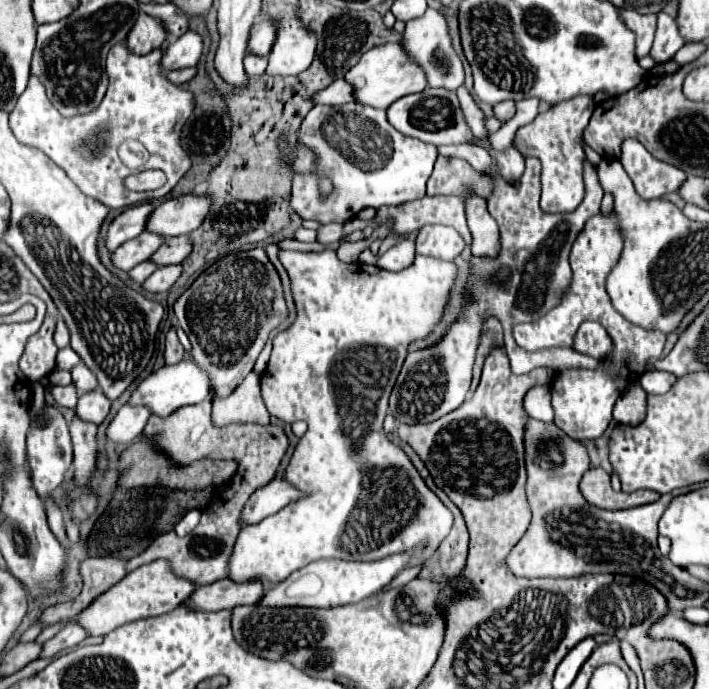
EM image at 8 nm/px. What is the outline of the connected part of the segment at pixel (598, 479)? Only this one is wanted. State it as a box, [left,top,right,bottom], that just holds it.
[580,468,660,510]

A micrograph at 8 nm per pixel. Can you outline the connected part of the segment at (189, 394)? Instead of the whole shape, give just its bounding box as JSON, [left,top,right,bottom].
[128,358,210,418]

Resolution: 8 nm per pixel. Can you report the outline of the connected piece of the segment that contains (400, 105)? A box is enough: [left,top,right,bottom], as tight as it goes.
[388,88,472,146]

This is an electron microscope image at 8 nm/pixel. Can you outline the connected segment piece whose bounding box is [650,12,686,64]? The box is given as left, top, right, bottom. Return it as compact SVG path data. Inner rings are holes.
M666 12L658 14L658 28L656 28L656 38L654 38L654 46L650 50L650 56L662 64L668 62L686 42L680 38L678 34L678 26L676 20L672 16L668 16Z

